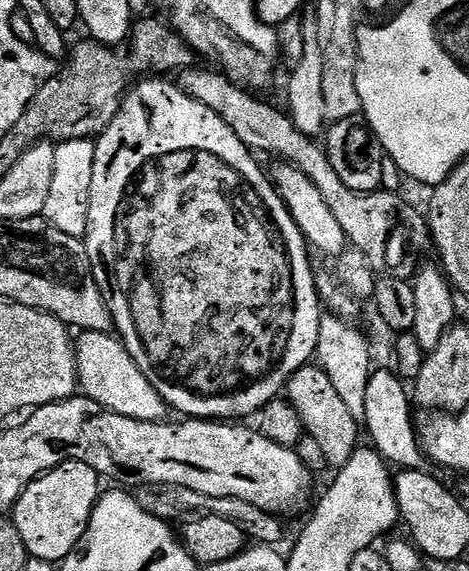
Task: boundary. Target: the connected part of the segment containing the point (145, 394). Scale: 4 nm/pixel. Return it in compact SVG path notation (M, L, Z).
M80 332L74 347L78 357L78 384L83 395L88 399L98 402L114 414L122 414L126 418L134 418L142 422L164 422L169 419L170 409L167 402L158 394L158 390L154 390L154 386L150 386L138 362L130 358L123 340L107 332Z

